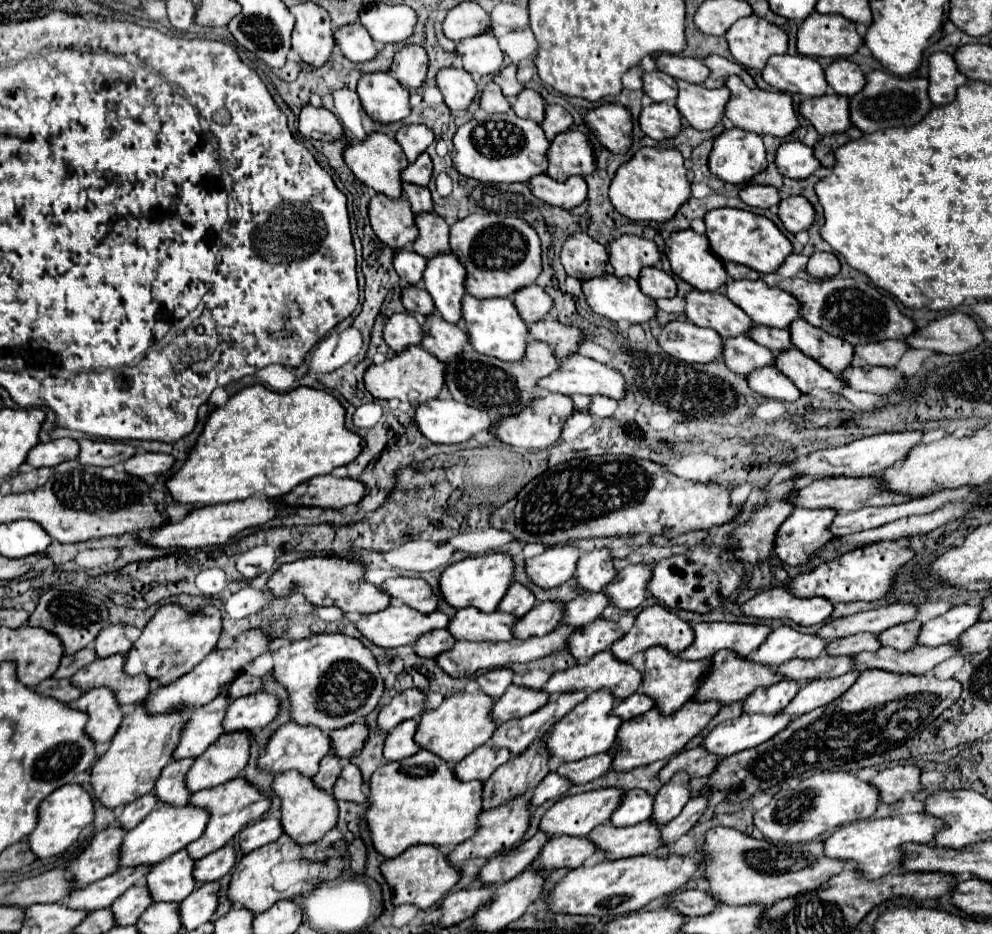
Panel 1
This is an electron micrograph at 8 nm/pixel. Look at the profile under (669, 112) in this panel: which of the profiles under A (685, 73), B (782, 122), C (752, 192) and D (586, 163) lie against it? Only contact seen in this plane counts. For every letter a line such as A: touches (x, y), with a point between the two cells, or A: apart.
A: apart
B: apart
C: apart
D: apart

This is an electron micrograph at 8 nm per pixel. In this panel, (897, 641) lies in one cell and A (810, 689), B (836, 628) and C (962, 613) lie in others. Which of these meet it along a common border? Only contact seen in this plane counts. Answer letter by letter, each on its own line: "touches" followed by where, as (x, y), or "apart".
A: apart
B: touches (893, 625)
C: touches (917, 635)

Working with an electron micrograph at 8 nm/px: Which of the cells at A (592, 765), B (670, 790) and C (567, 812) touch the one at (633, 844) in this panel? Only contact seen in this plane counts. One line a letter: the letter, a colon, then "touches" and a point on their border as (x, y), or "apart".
A: apart
B: touches (654, 823)
C: touches (595, 827)

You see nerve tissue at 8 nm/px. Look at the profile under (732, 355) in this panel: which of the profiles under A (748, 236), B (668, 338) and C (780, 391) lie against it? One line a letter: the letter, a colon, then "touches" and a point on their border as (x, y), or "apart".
A: apart
B: touches (723, 348)
C: touches (760, 369)

